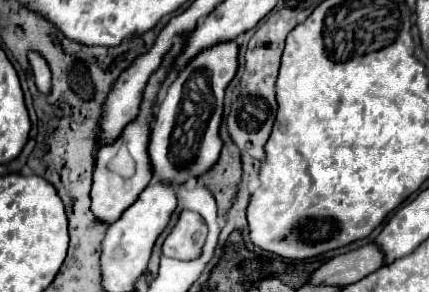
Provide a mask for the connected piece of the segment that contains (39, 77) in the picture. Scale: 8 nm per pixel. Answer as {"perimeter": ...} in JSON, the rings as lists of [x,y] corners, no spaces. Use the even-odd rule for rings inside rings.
{"perimeter":[[[29,51],[27,57],[29,57],[31,69],[33,69],[33,73],[35,73],[37,89],[43,91],[43,93],[51,91],[51,71],[49,71],[49,65],[47,65],[47,61],[43,59],[43,55],[41,55],[39,51]]]}

